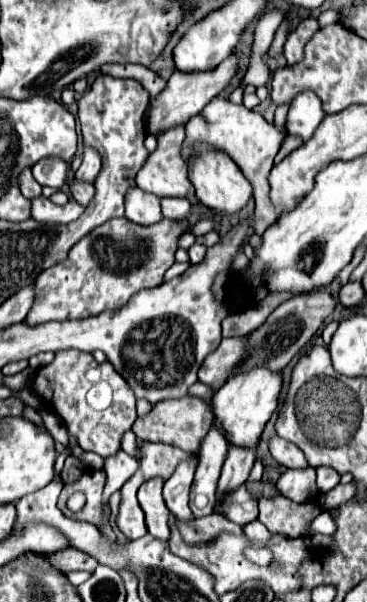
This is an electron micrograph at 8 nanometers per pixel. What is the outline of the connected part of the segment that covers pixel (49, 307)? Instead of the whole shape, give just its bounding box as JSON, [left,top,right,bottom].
[25,218,189,326]

